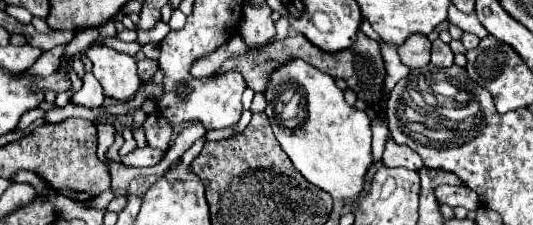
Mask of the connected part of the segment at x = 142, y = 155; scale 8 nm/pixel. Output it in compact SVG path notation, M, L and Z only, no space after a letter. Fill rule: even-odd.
M143 147L143 149L135 149L135 151L127 153L125 157L121 157L121 161L127 167L149 167L149 165L157 165L161 161L161 157L163 157L163 151Z

